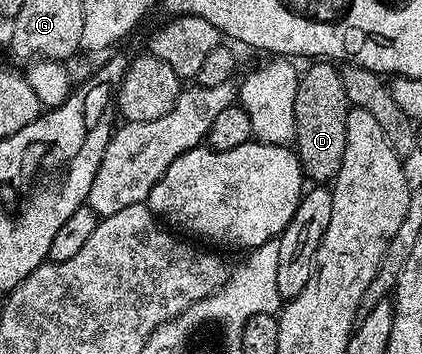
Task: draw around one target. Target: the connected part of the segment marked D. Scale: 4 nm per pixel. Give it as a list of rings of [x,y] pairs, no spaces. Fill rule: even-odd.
[[[319,59],[308,65],[311,66],[307,70],[302,70],[297,103],[293,103],[293,115],[297,115],[293,148],[308,182],[331,183],[341,171],[341,159],[345,159],[345,123],[349,102],[343,74],[330,60]]]

